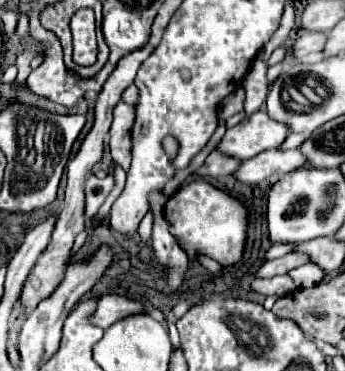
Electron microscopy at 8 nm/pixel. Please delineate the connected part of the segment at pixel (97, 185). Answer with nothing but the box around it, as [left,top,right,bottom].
[85,166,115,220]

